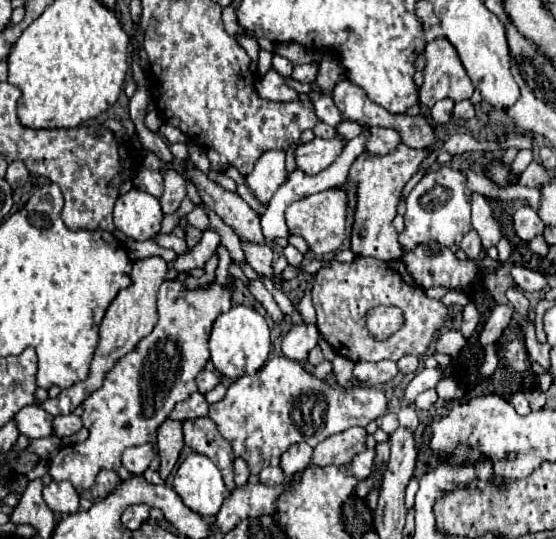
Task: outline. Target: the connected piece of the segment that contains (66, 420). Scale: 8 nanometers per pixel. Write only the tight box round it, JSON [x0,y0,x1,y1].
[54,414,82,436]

